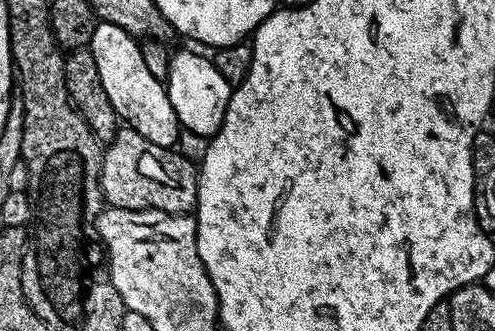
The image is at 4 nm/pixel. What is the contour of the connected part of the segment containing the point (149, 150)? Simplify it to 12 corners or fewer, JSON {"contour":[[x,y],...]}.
{"contour":[[117,128],[100,163],[114,209],[191,214],[200,175],[175,148]]}

